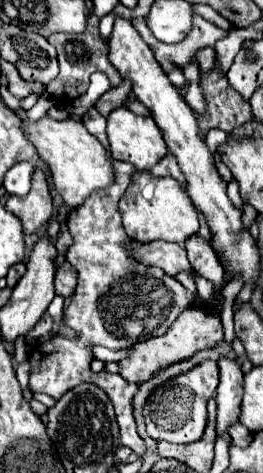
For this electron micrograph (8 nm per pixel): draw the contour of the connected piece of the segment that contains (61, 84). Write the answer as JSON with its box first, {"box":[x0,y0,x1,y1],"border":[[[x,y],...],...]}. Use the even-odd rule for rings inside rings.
{"box":[48,16,120,102],"border":[[[90,16],[88,18],[88,24],[86,24],[86,30],[82,34],[72,34],[72,32],[58,32],[58,34],[50,34],[48,36],[48,42],[58,50],[58,62],[60,62],[60,74],[56,76],[56,80],[52,80],[52,84],[48,84],[48,92],[60,100],[64,100],[66,96],[66,102],[82,96],[86,90],[88,90],[88,84],[90,84],[90,74],[94,74],[96,70],[106,74],[110,84],[112,86],[118,86],[120,84],[120,74],[116,72],[116,68],[110,64],[108,60],[108,44],[100,38],[98,34],[98,18],[96,16]]]}

